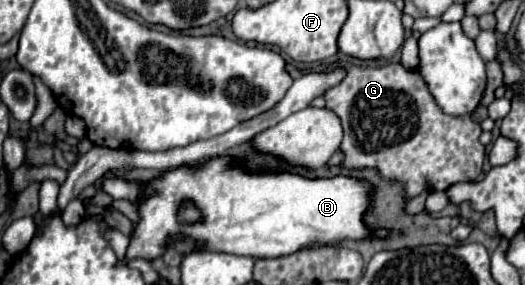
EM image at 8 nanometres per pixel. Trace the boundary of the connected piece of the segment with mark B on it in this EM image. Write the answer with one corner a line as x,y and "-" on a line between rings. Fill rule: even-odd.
212,159
208,161
206,165
202,165
200,169
192,171
192,169
176,169
176,171
170,171
166,173
164,177
156,179
156,181
148,181
148,193
150,193
150,199
146,199
144,203
138,205
140,209
140,223
136,225
136,231
134,231
134,237
130,241
130,247
128,247
128,257
126,259
134,259
134,257
142,257
142,259
156,259
164,253
166,249
166,237
168,235
174,235
174,233
180,233
180,235
190,235
198,241
202,241
202,249
208,249
208,251
224,251
224,253
234,253
234,255
250,255
250,257
256,257
256,259
274,259
274,257
284,257
284,255
292,255
300,249
310,249
310,247
318,247
318,245
334,245
342,239
364,239
370,233
370,229
362,223
362,215
366,213
368,209
368,193
370,193
370,185
366,181
356,181
356,179
350,179
350,177
332,177
332,179
306,179
306,177
300,177
300,175
294,175
294,173
258,173
258,175
252,175
252,173
246,173
240,165
236,165
232,159
-
184,199
192,199
200,209
202,209
202,221
196,223
196,225
180,225
178,219
176,219
176,211
178,211
178,205
184,201

